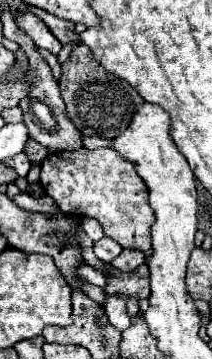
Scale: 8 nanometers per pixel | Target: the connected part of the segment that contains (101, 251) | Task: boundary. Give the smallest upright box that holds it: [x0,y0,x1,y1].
[94,237,122,263]

